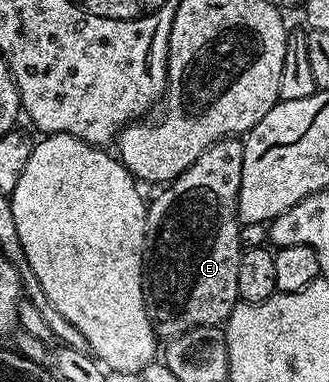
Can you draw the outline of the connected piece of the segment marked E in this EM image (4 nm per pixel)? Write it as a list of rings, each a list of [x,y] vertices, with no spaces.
[[[240,137],[220,138],[215,144],[211,144],[201,153],[195,164],[188,166],[178,178],[173,179],[164,187],[165,190],[154,202],[148,203],[145,212],[145,268],[143,271],[143,285],[145,287],[145,307],[149,318],[153,322],[153,329],[156,330],[158,339],[168,340],[178,338],[183,332],[200,326],[221,326],[229,318],[230,312],[236,308],[239,301],[239,260],[241,259],[241,228],[242,221],[237,217],[237,197],[241,187],[243,176],[243,148],[244,141]]]

